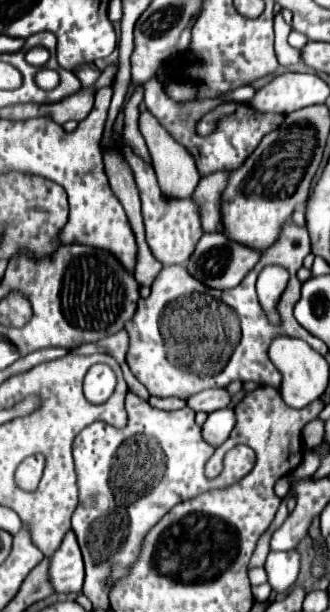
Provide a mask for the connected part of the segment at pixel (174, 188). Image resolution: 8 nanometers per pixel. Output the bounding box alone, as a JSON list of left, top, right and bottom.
[139,110,201,198]

